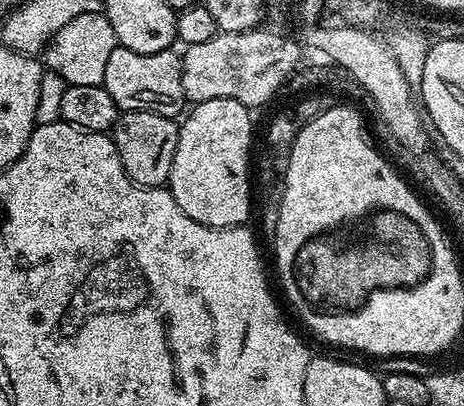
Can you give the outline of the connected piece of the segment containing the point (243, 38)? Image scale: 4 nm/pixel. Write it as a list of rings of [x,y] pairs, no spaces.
[[[218,31],[207,42],[188,45],[181,56],[186,101],[198,104],[211,98],[235,98],[235,102],[243,102],[249,109],[257,110],[276,92],[280,93],[286,80],[302,63],[301,48],[293,40],[284,40],[277,32],[261,31]]]

